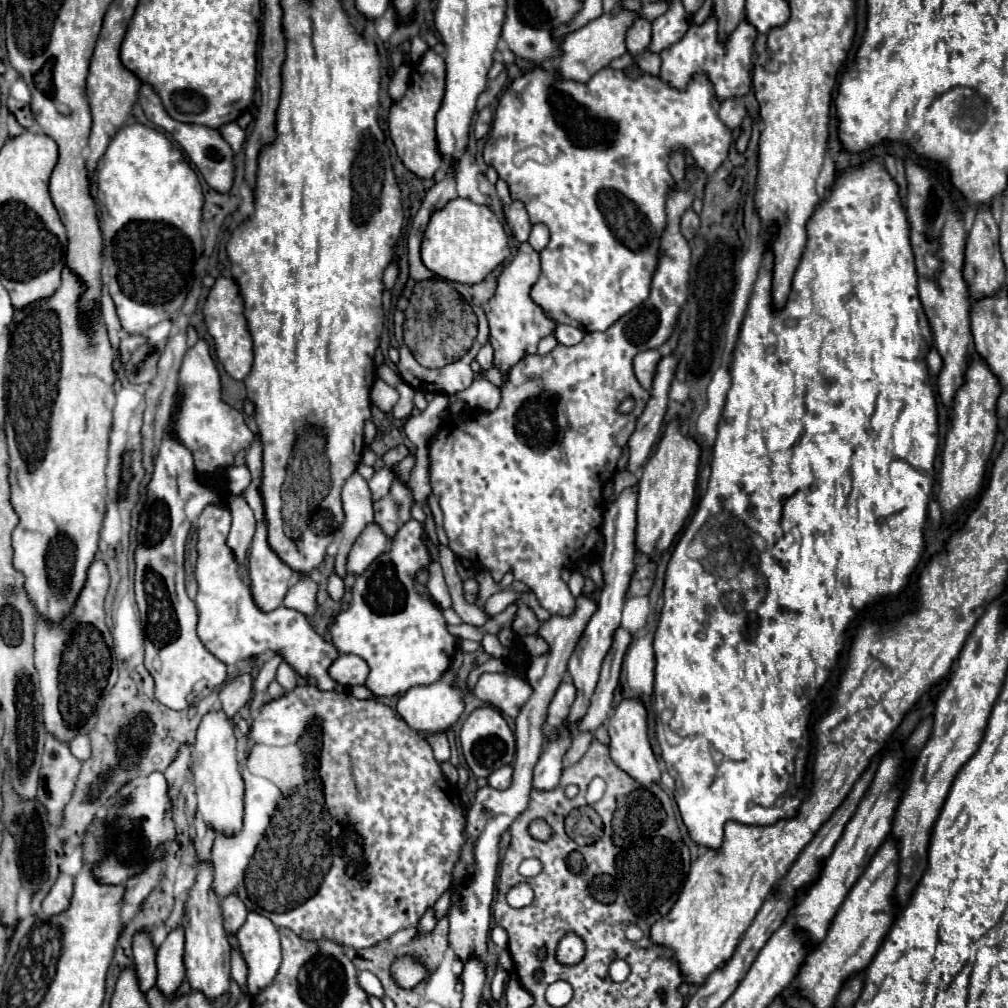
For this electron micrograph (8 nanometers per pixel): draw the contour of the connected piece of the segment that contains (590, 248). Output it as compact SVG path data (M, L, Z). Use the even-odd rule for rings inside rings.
M537 64L533 70L523 72L521 76L517 76L507 86L503 96L499 98L499 106L497 106L497 112L495 112L495 122L493 122L491 134L485 142L483 158L485 158L485 164L495 168L499 178L509 184L511 198L525 202L531 224L545 224L551 232L551 240L549 240L547 248L541 250L541 276L539 276L539 280L535 282L535 286L531 290L531 298L557 324L571 324L571 326L577 326L583 332L593 332L593 330L605 332L613 322L617 322L621 316L625 316L629 310L639 306L649 296L651 276L653 276L657 260L659 260L659 238L661 238L661 232L665 228L665 196L667 196L667 190L673 182L673 178L667 170L667 156L669 156L671 150L677 150L683 154L688 153L692 155L694 162L705 170L705 174L711 176L719 168L719 164L723 164L723 160L727 158L729 144L731 144L731 132L727 130L727 126L717 116L719 106L721 104L717 102L717 98L713 94L713 86L707 80L707 76L703 76L703 74L695 76L689 82L685 92L679 92L679 90L669 88L665 82L661 82L659 78L653 78L649 74L641 76L637 80L631 80L621 70L613 70L609 66L599 70L597 74L593 74L593 78L585 84L585 82L575 82L575 80L561 78L561 74L557 70L545 70L543 66Z

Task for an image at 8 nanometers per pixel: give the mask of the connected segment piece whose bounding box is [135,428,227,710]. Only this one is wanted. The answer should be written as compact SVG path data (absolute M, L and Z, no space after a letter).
M171 428L165 430L163 444L159 448L159 454L155 458L155 470L147 484L147 500L139 514L139 526L137 526L137 550L135 550L135 592L137 592L137 604L141 610L143 630L145 630L145 668L155 678L155 696L161 704L173 710L183 710L197 700L209 696L215 686L223 684L227 676L227 668L221 660L217 660L199 640L195 626L197 626L197 608L193 600L185 592L185 580L183 580L183 552L185 552L185 540L191 530L191 524L197 520L201 510L209 504L217 504L217 494L205 486L205 482L195 474L193 468L193 456L191 452L179 444L171 436Z

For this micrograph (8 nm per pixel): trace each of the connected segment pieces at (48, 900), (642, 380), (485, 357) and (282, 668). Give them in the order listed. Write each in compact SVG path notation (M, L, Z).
M59 874L57 882L53 884L53 888L49 890L49 894L43 900L43 912L47 916L63 912L69 906L71 894L73 894L73 876Z
M645 350L633 358L635 378L645 390L651 390L651 382L653 382L653 374L655 374L655 366L657 366L659 358L661 358L661 354L657 350Z
M485 344L485 346L479 350L477 362L479 362L479 366L481 366L481 372L485 372L485 370L489 370L489 368L493 366L493 346L491 346L491 344Z
M285 661L281 662L277 669L276 680L287 692L293 690L297 685L296 673Z

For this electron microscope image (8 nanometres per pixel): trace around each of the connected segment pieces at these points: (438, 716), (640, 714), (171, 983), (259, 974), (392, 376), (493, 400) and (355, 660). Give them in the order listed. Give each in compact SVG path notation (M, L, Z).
M453 670L445 672L437 682L429 686L413 686L409 688L399 700L397 700L397 712L399 716L409 724L411 730L415 732L425 732L425 734L447 734L449 728L457 724L461 718L465 704L463 704L465 692L459 688L457 674Z
M625 698L621 700L609 722L607 722L607 728L609 728L609 746L611 746L611 758L613 762L625 770L631 778L635 778L637 782L641 782L643 786L649 786L649 784L655 784L659 782L661 778L661 772L657 768L657 760L653 756L653 750L651 750L651 744L649 744L649 734L647 734L647 708L643 706L641 700L635 700L635 698Z
M183 928L173 930L157 950L157 972L159 972L157 986L161 988L165 998L179 988L185 976L185 966L181 962L183 952L185 952Z
M249 912L247 922L237 932L241 954L249 966L247 986L251 994L269 986L281 964L279 932L263 914Z
M389 364L379 366L379 378L381 378L383 382L387 382L389 386L397 386L397 384L401 382L399 374L397 374L397 372L395 372L395 368L391 368Z
M479 378L461 394L455 394L453 398L449 398L449 404L455 404L455 402L465 402L471 408L495 410L501 402L501 390L493 386L487 378Z
M339 654L329 666L329 676L345 688L363 684L367 674L369 674L367 662L355 654Z

